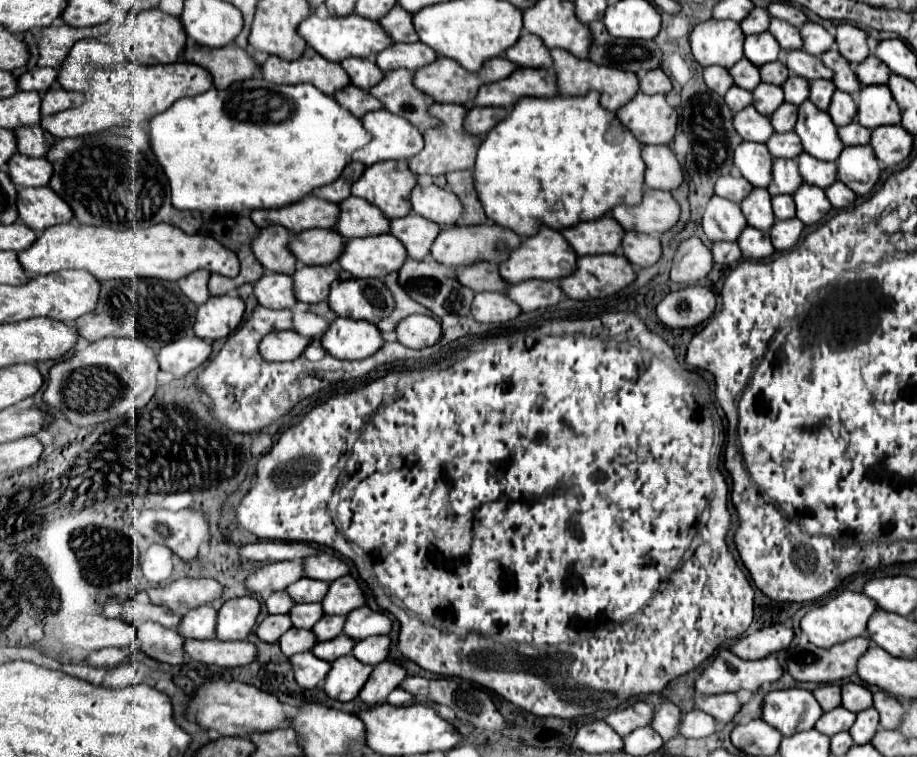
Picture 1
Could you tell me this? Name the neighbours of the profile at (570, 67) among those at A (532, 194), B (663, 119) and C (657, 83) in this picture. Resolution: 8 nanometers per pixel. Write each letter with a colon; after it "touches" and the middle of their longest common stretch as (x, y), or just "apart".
A: touches (585, 93)
B: touches (627, 101)
C: touches (637, 82)

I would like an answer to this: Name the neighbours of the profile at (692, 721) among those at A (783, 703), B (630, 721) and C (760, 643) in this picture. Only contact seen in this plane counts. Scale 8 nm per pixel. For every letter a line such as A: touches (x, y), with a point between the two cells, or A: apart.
A: apart
B: apart
C: apart

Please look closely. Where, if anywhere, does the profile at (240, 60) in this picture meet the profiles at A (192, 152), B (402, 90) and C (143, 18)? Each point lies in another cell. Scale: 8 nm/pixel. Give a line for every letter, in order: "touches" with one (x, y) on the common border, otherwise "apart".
A: touches (232, 83)
B: apart
C: touches (183, 49)

